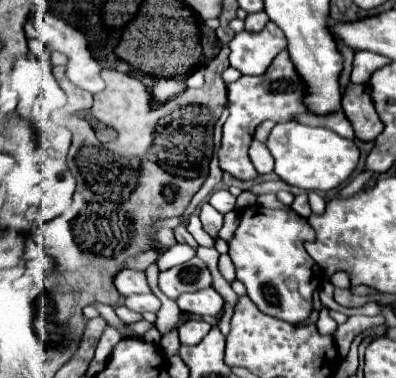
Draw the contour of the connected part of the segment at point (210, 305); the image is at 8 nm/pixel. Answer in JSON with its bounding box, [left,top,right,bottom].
[176,286,224,316]

